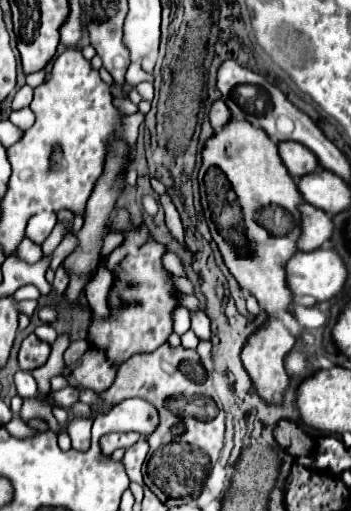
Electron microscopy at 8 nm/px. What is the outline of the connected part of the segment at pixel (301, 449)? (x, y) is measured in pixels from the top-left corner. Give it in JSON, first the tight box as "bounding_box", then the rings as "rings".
{"bounding_box":[275,420,315,456],"rings":[[[281,420],[275,428],[275,440],[283,446],[291,456],[307,456],[315,450],[313,438],[295,422]]]}

